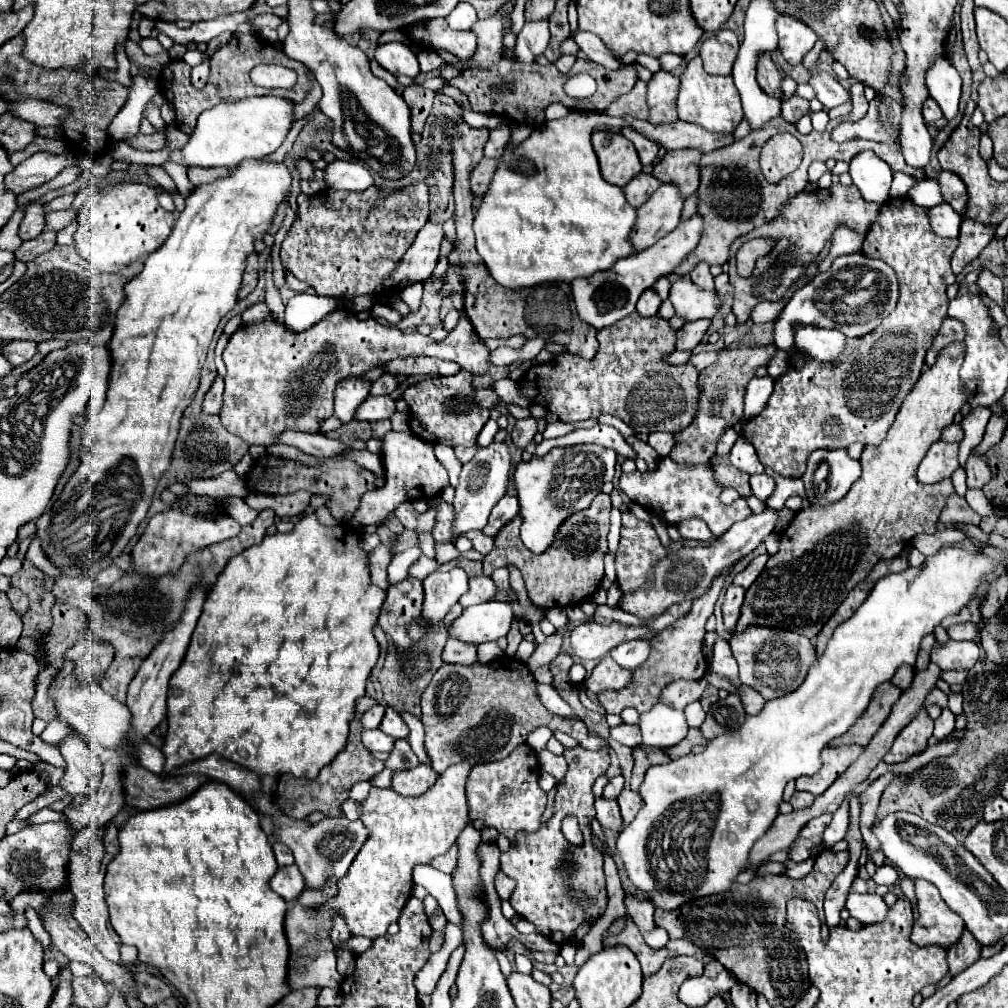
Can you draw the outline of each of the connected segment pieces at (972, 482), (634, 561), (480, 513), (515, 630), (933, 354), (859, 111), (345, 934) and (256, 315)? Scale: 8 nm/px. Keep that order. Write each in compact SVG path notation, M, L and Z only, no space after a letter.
M969 455L965 463L965 471L967 471L969 489L981 489L991 479L991 469L985 455Z
M625 511L621 515L623 527L621 527L621 539L619 539L619 547L615 553L615 565L617 565L617 579L619 579L619 587L621 591L635 591L637 587L643 587L645 579L653 575L653 563L657 563L657 559L663 559L663 555L667 553L667 549L661 545L655 529L651 527L651 523L637 519L631 511Z
M491 443L487 447L481 447L477 455L463 465L459 475L459 485L455 489L455 521L453 521L453 537L461 537L471 529L483 529L487 523L487 517L491 509L497 505L497 501L505 495L507 483L509 483L509 447L507 443Z
M513 621L513 627L511 627L511 629L509 629L509 633L507 633L507 641L509 641L507 655L509 655L509 657L513 657L513 655L515 655L515 651L517 651L517 647L519 647L521 639L523 639L523 635L519 633L519 621Z
M947 317L947 319L945 319L945 323L941 325L941 331L939 331L937 339L933 341L933 345L931 345L929 353L927 353L925 363L927 363L927 365L933 365L933 363L937 361L937 355L941 353L941 349L945 349L945 347L947 347L947 345L951 345L951 343L959 343L963 337L965 337L963 323L959 323L957 319Z
M861 83L851 85L851 101L853 101L853 109L841 121L859 121L867 113L867 99L863 95L863 85Z
M341 915L333 917L333 933L331 933L331 937L333 937L333 943L335 943L337 949L345 949L343 943L349 941L351 935L349 935L349 929L345 927L345 921L341 919Z
M255 303L243 311L243 325L249 325L253 321L261 321L263 317L269 317L269 307L265 303Z

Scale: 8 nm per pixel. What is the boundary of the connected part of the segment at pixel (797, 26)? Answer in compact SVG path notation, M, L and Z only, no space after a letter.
M787 15L777 17L777 35L779 35L777 51L783 55L783 59L789 65L801 63L805 53L817 41L817 35L813 35L809 27L805 27L801 21Z

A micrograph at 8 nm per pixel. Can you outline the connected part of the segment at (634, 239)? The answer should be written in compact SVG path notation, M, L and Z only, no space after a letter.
M661 185L649 201L637 209L637 221L629 235L635 253L651 247L679 223L683 209L683 199L679 197L677 187Z

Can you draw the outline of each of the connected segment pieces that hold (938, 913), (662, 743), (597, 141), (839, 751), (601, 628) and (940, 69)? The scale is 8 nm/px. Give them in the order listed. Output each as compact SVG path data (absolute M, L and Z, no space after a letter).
M915 879L915 893L919 917L913 921L913 929L909 935L911 943L919 947L939 945L943 949L955 945L965 931L965 923L961 921L961 917L949 911L937 887L925 883L923 879Z
M655 703L649 711L641 713L639 729L643 735L643 745L667 749L685 739L689 725L683 711L665 703Z
M595 131L593 147L601 165L601 175L607 183L625 187L641 171L639 155L633 143L621 133Z
M847 745L847 747L825 747L821 751L821 769L811 777L799 777L797 779L797 791L809 791L815 797L821 795L829 785L847 771L847 767L861 755L863 747Z
M595 621L581 623L571 631L571 637L569 637L571 655L577 661L601 659L619 643L625 643L643 635L647 635L645 625L629 627L621 623L609 623L609 625L601 625Z
M937 59L927 75L927 87L931 97L939 103L945 119L953 119L959 109L961 77L947 59Z

